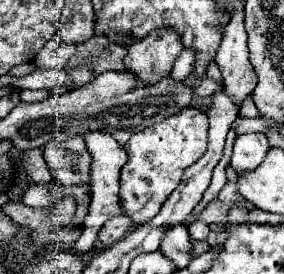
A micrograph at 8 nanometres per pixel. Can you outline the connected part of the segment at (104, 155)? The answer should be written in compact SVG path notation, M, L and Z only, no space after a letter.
M88 132L84 136L84 140L86 140L86 146L88 146L90 154L92 154L92 170L90 170L92 172L92 182L90 182L92 202L90 202L88 214L84 218L84 228L100 230L106 220L124 214L118 190L120 190L120 170L126 164L128 156L126 156L126 150L106 132Z

